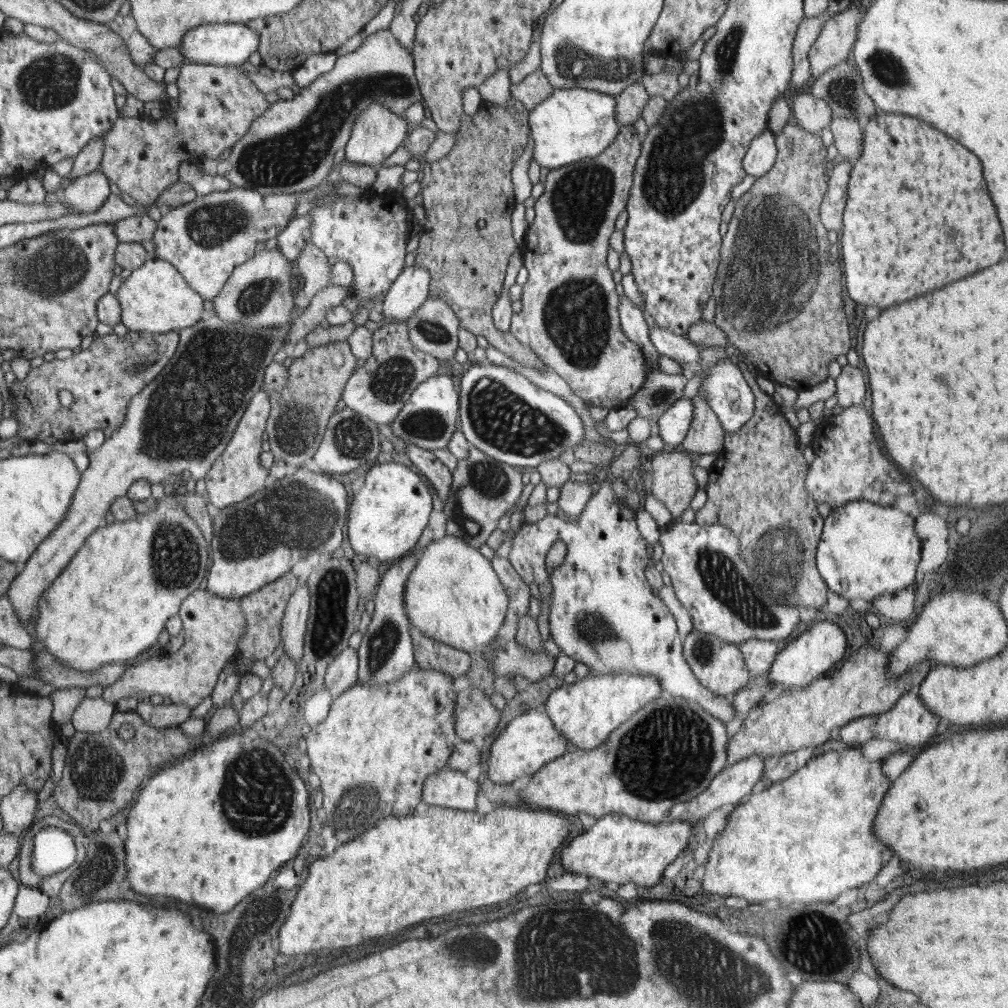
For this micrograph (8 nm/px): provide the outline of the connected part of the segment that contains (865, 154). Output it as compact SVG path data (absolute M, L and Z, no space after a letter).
M886 114L886 116L875 115L863 128L863 147L858 157L858 162L852 167L848 183L848 204L844 210L844 228L842 228L842 258L844 258L844 282L846 292L854 302L860 302L864 306L894 306L906 300L912 300L914 296L926 294L928 290L938 290L946 284L952 284L960 278L966 278L978 270L984 270L992 264L998 264L1006 252L1002 228L996 218L996 208L988 196L986 182L982 178L982 164L980 160L968 152L964 146L960 146L956 140L948 138L946 134L932 128L928 122L922 122L912 116L904 114Z

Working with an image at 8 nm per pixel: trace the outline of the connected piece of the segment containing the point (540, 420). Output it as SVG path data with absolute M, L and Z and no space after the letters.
M487 361L466 367L461 379L459 393L458 428L472 446L496 461L504 462L517 469L537 467L541 462L562 456L585 442L584 422L566 400L552 392L537 387L522 374L510 367L498 366Z

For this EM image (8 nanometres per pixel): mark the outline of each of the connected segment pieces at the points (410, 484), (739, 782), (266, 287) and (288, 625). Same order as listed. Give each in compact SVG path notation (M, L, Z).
M391 462L373 464L374 468L366 474L364 486L356 486L354 499L351 504L351 513L348 521L348 538L354 552L367 559L378 557L381 561L403 558L415 548L418 538L422 536L422 530L426 528L432 510L432 494L418 476L407 464Z
M756 755L730 764L712 779L712 782L710 782L705 791L702 791L698 796L695 796L686 802L674 805L669 810L670 818L675 821L688 820L695 823L699 819L710 816L710 814L715 810L720 809L724 804L736 804L736 802L740 802L746 794L751 794L752 788L756 786L756 782L761 779L764 772L764 759Z
M278 248L262 250L250 261L239 265L223 287L223 291L211 299L216 315L226 322L249 327L276 328L288 324L295 308L292 302L293 288L290 288L290 272L292 261L284 258Z
M306 582L304 585L300 585L298 590L295 590L288 601L283 616L283 650L295 662L297 668L304 656L304 635L306 634L310 607L310 593Z

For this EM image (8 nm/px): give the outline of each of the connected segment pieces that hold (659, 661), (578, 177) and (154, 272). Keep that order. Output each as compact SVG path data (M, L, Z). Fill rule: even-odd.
M601 477L598 484L596 484L596 486L597 486L597 490L592 495L591 500L588 501L587 506L585 506L585 509L583 510L583 513L580 514L580 516L574 516L570 519L565 519L565 517L563 515L550 516L547 514L546 517L544 517L544 519L539 520L538 522L527 523L526 525L523 526L522 529L520 529L518 532L516 532L516 534L513 536L512 548L509 553L509 561L512 563L512 566L518 571L518 574L521 576L521 578L527 584L534 583L537 585L543 584L543 582L546 582L546 580L548 580L548 582L550 582L550 586L552 586L552 595L550 596L551 600L550 600L550 607L549 607L549 609L550 609L549 625L550 625L550 634L551 634L551 637L554 639L556 646L558 646L559 650L562 651L564 654L566 654L566 656L569 656L570 658L577 660L577 662L582 662L582 664L586 664L586 666L588 666L588 670L589 670L588 674L590 674L590 675L612 674L613 672L624 672L626 674L647 674L648 676L655 676L656 678L660 679L660 684L662 684L662 694L663 695L670 694L670 696L672 696L672 697L681 697L682 699L685 699L688 701L693 701L695 704L698 704L702 709L707 710L710 714L712 714L712 716L714 716L715 718L718 718L722 722L727 722L727 721L733 720L734 716L736 716L737 713L735 712L734 707L732 707L732 701L730 701L730 697L719 696L717 694L712 693L710 690L707 690L706 688L704 688L704 686L701 686L701 684L698 682L697 678L694 676L692 670L690 670L687 660L684 658L683 641L682 641L683 638L680 636L680 634L678 632L677 624L676 624L675 618L673 617L673 614L670 612L670 609L666 606L666 604L664 604L664 602L662 602L662 599L658 596L655 596L652 593L653 586L648 582L648 579L646 578L646 575L645 575L645 570L648 565L648 557L646 557L647 543L646 543L646 539L642 536L642 534L640 534L640 531L638 530L638 527L637 527L637 522L635 519L637 512L633 511L629 506L627 506L627 504L624 502L623 499L620 499L615 496L614 491L613 491L614 489L612 489L612 484L608 478ZM558 540L562 540L562 542L566 543L567 553L566 553L566 557L565 557L564 561L558 567L555 567L554 569L552 569L552 572L550 572L550 570L548 570L548 568L546 567L545 556L546 556L546 554L548 554L548 550L550 550L550 548L552 548L552 544L554 544L554 542L558 542Z
M628 125L619 127L619 131L615 141L604 149L602 154L595 158L585 159L580 162L566 165L560 170L551 170L546 176L544 182L544 192L537 198L535 202L535 220L528 228L526 242L523 246L522 257L523 266L528 271L528 282L523 285L521 295L521 309L511 316L511 333L519 340L520 343L530 347L532 351L545 362L548 369L552 369L559 374L566 384L571 388L572 392L578 394L580 400L584 400L589 406L602 406L602 408L614 409L627 404L632 395L635 395L639 388L644 384L647 375L646 359L642 353L642 349L628 339L623 333L619 319L619 301L620 298L616 293L613 273L607 266L607 254L610 250L609 239L615 231L615 222L620 212L626 211L628 199L630 198L631 186L633 185L633 172L637 158L640 156L642 139L634 134L634 128Z
M150 258L123 280L117 292L121 322L131 331L167 333L194 326L204 314L202 295L192 290L175 266L166 260Z

